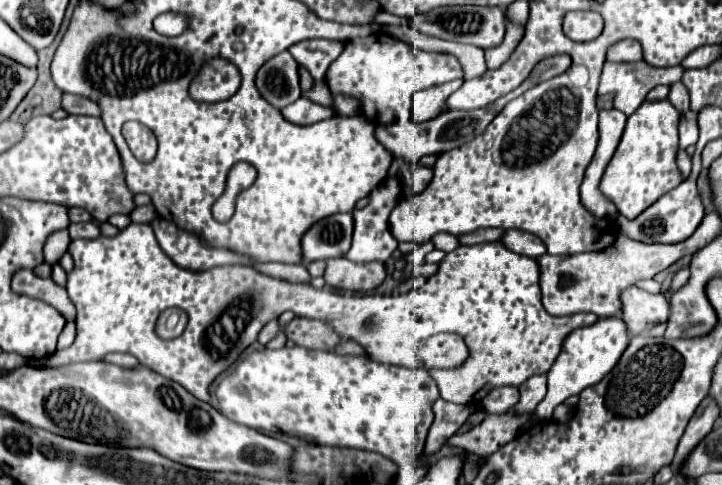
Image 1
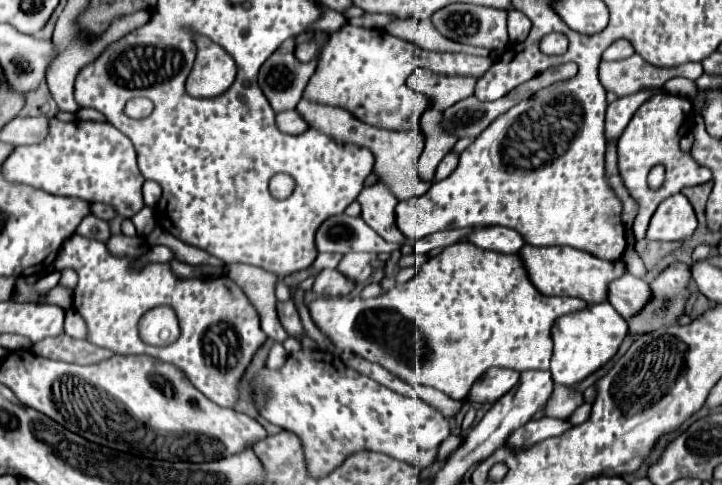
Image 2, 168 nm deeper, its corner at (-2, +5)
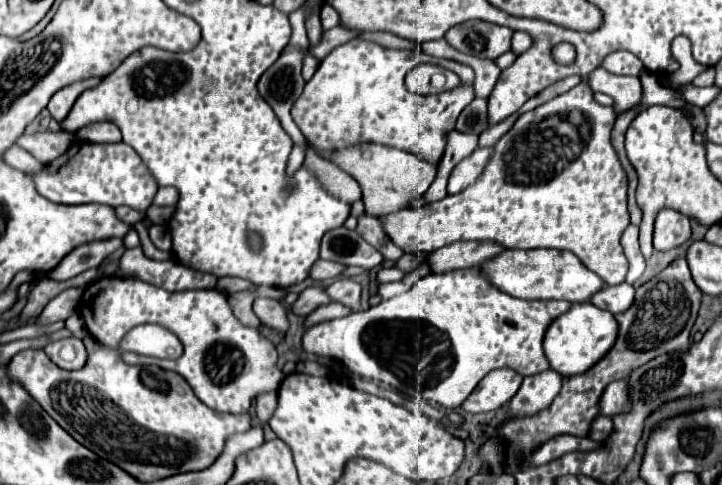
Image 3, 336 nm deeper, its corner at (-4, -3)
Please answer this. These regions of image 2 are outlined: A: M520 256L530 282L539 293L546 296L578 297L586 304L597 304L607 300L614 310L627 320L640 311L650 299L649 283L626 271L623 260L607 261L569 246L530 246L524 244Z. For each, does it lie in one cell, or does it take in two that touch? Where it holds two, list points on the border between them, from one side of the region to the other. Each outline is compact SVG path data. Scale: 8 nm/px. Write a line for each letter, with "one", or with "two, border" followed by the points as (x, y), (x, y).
A: two, border (625, 270), (607, 286), (607, 299)

